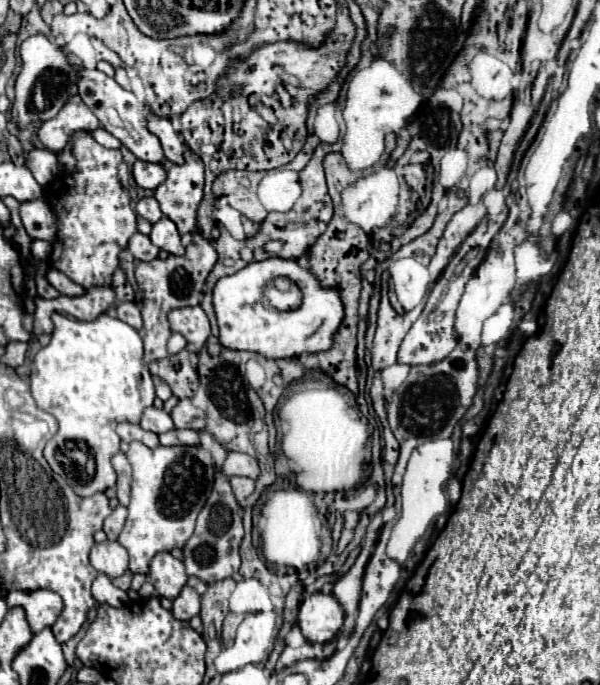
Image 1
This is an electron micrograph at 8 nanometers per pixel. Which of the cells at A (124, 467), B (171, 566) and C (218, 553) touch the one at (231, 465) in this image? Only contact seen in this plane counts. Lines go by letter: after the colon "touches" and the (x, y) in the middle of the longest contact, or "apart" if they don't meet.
A: apart
B: apart
C: touches (222, 474)

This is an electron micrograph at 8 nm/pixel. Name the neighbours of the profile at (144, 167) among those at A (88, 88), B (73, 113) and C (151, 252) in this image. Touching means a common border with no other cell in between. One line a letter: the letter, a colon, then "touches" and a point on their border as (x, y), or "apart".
A: touches (152, 161)
B: apart
C: apart

